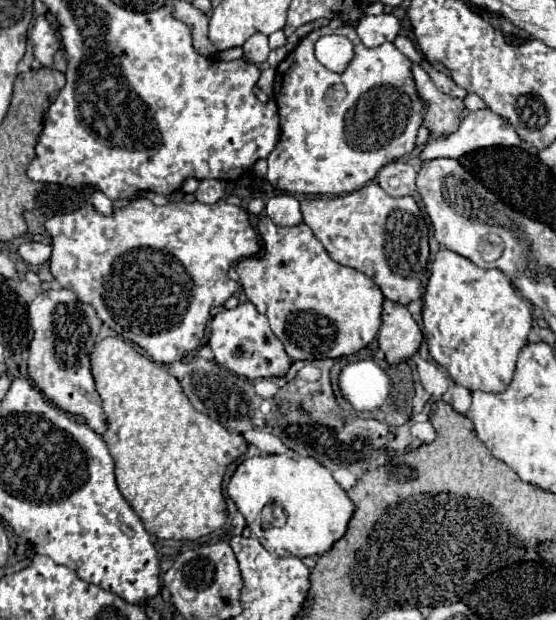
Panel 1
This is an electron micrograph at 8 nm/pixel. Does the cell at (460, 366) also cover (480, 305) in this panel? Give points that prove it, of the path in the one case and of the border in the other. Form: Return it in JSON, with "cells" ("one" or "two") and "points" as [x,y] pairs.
{"cells":"one","points":[[468,368],[480,344],[474,307]]}

